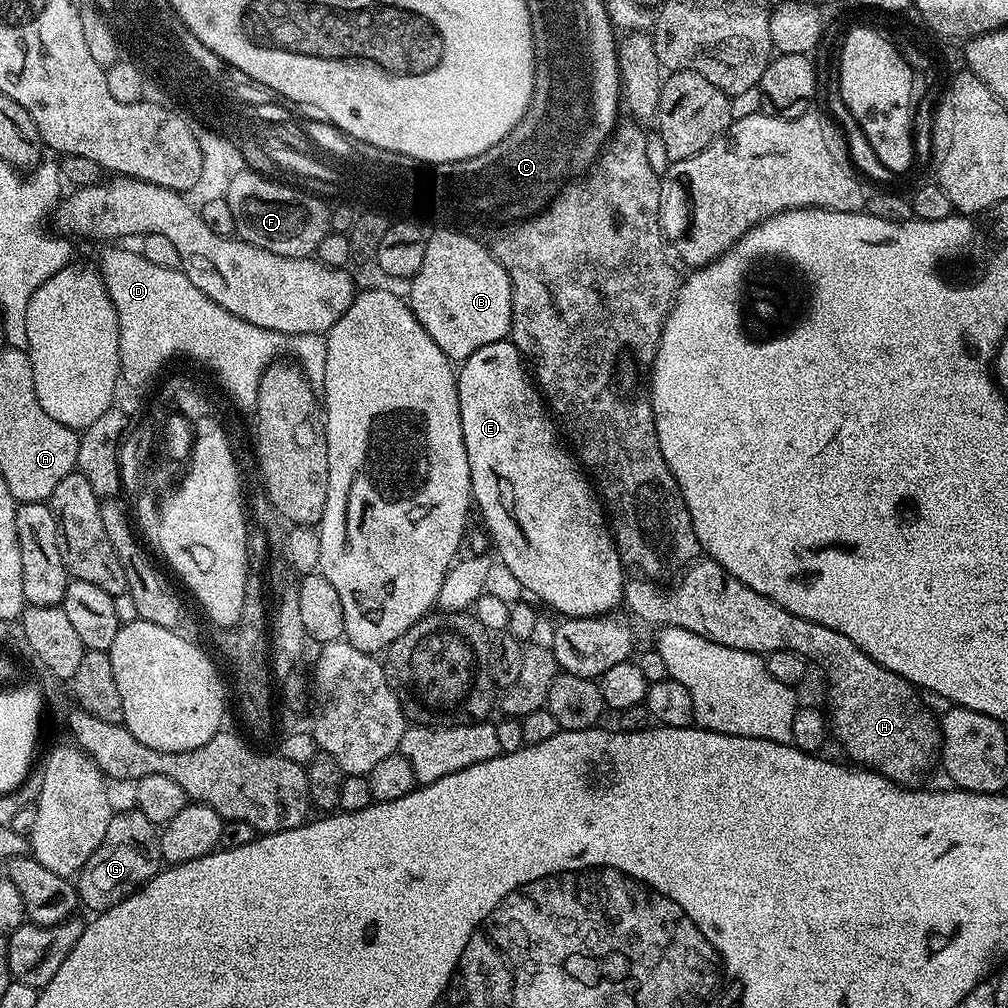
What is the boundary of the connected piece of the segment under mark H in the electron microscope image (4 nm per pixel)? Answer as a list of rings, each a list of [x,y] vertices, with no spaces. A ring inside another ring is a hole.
[[[697,559],[687,565],[684,574],[680,585],[669,592],[648,578],[629,579],[624,586],[623,603],[648,624],[684,628],[722,646],[757,654],[777,652],[781,650],[780,644],[784,644],[784,650],[794,650],[815,667],[817,664],[832,691],[827,708],[831,735],[840,739],[841,746],[848,751],[849,761],[868,771],[908,786],[932,763],[937,763],[940,725],[921,702],[919,691],[898,674],[874,662],[874,658],[854,646],[846,634],[838,634],[838,630],[818,626],[818,622],[782,610],[782,606],[770,602],[770,598],[729,578],[713,560]]]

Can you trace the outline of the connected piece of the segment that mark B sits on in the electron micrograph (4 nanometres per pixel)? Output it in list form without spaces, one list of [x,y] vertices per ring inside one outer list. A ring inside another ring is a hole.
[[[436,230],[432,234],[435,240],[431,240],[425,246],[424,263],[411,277],[412,283],[412,300],[410,299],[410,307],[414,315],[418,318],[418,322],[426,330],[426,334],[430,334],[430,338],[434,338],[434,342],[447,354],[448,359],[453,362],[463,362],[468,359],[470,354],[474,354],[474,350],[482,350],[482,346],[490,346],[490,342],[498,342],[505,339],[512,331],[512,283],[508,277],[508,272],[492,255],[487,247],[484,248],[471,236],[467,231],[462,234],[456,234],[451,230]]]

